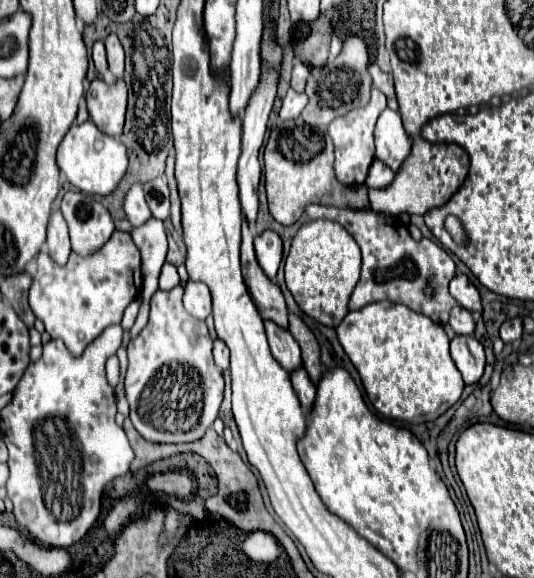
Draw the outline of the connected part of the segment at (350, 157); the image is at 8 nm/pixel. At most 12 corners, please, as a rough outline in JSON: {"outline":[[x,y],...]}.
{"outline":[[372,89],[368,105],[336,117],[328,133],[340,183],[366,181],[374,131],[386,109]]}

